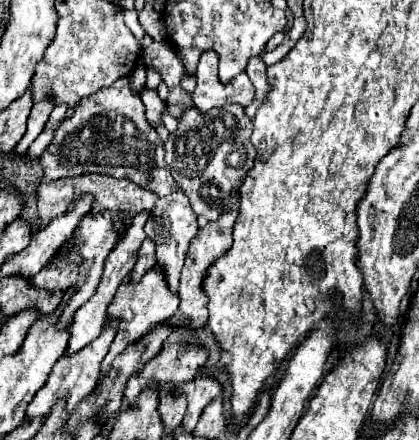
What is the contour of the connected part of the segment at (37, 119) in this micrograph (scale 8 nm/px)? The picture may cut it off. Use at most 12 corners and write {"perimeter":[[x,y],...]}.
{"perimeter":[[38,101],[28,117],[28,131],[18,143],[16,153],[44,131],[52,109],[52,101]]}

